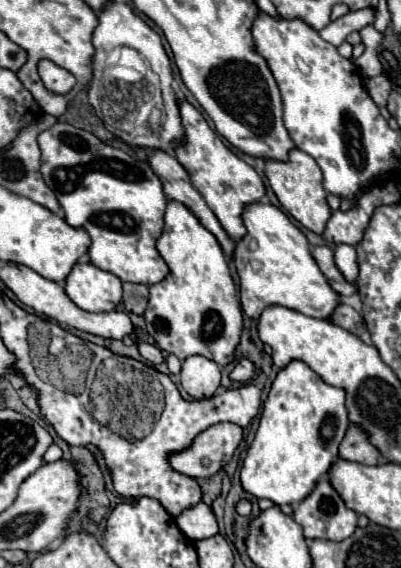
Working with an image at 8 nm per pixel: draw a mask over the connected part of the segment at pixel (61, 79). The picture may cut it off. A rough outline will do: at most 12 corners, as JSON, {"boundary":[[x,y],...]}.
{"boundary":[[47,59],[39,61],[39,75],[53,93],[69,93],[75,77]]}

